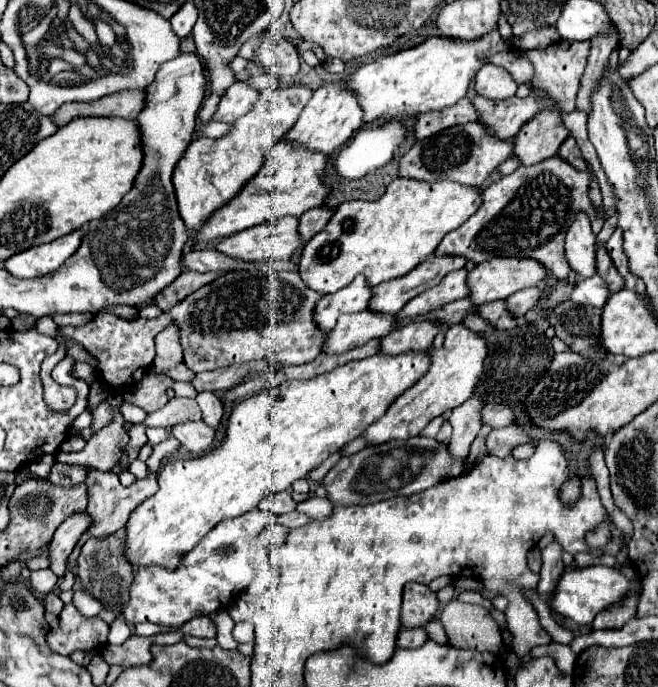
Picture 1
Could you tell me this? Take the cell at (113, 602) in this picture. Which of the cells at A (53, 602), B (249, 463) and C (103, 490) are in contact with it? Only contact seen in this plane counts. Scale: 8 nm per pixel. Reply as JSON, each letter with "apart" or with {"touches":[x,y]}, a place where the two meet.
{"A":"apart","B":{"touches":[123,550]},"C":{"touches":[108,536]}}

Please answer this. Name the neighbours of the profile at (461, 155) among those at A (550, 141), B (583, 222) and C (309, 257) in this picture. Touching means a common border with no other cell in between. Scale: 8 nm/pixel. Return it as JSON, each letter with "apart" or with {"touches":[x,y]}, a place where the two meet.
{"A":{"touches":[512,146]},"B":"apart","C":{"touches":[438,181]}}

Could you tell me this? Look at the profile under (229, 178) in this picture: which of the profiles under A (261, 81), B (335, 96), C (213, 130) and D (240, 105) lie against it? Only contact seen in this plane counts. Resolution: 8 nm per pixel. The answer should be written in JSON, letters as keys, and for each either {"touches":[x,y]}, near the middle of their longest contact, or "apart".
{"A":{"touches":[269,87]},"B":{"touches":[297,116]},"C":{"touches":[215,137]},"D":{"touches":[248,110]}}

